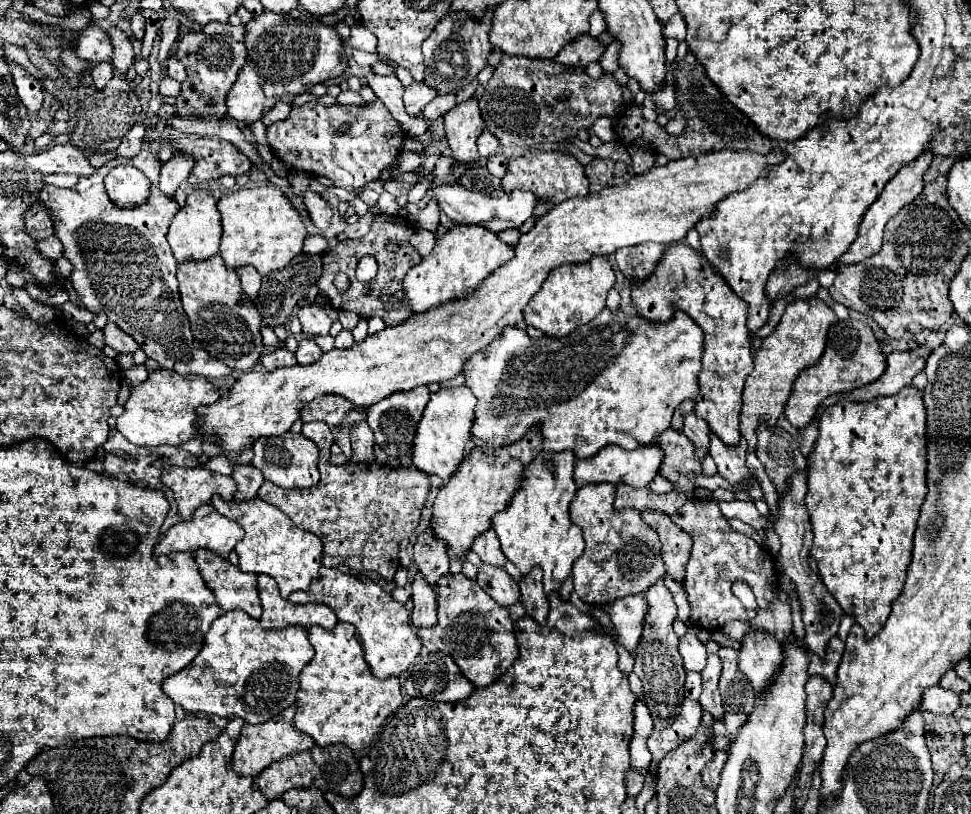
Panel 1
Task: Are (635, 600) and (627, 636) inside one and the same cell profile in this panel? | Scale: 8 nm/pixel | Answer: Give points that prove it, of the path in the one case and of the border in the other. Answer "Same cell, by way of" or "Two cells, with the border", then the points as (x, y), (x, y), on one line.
Same cell, by way of (633, 618)

